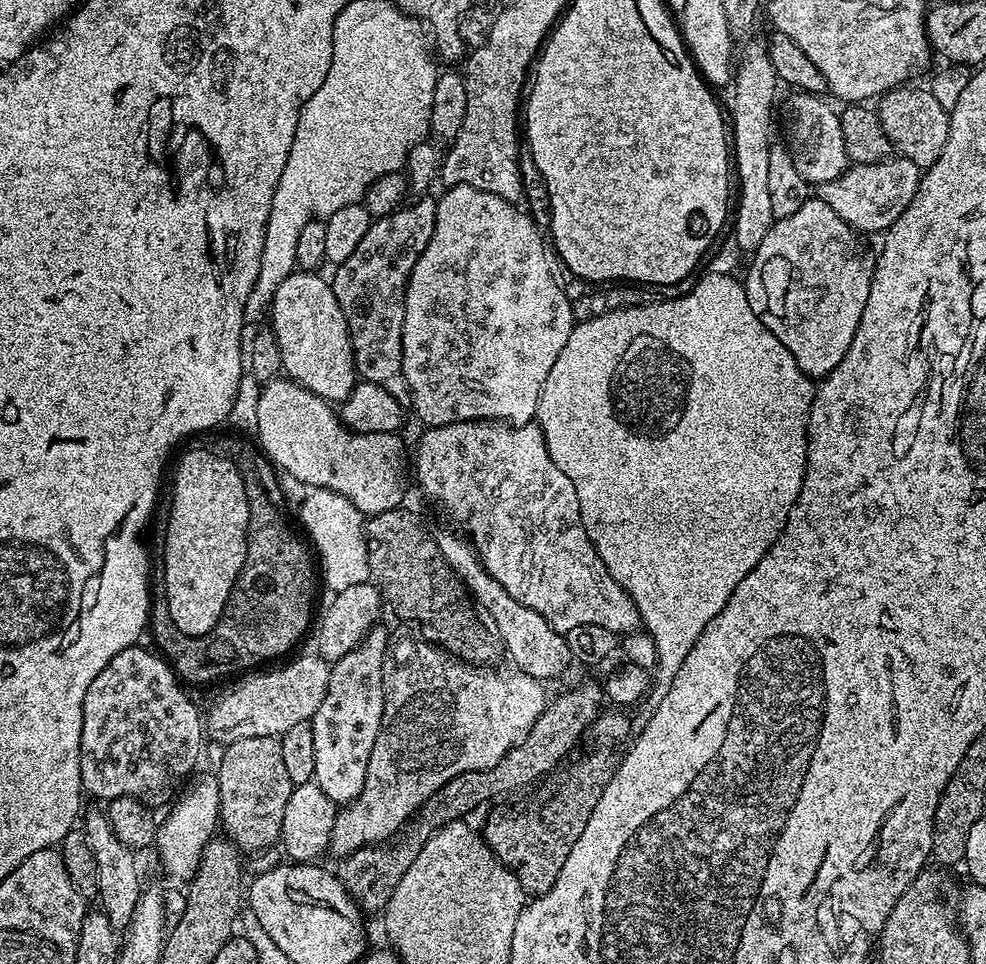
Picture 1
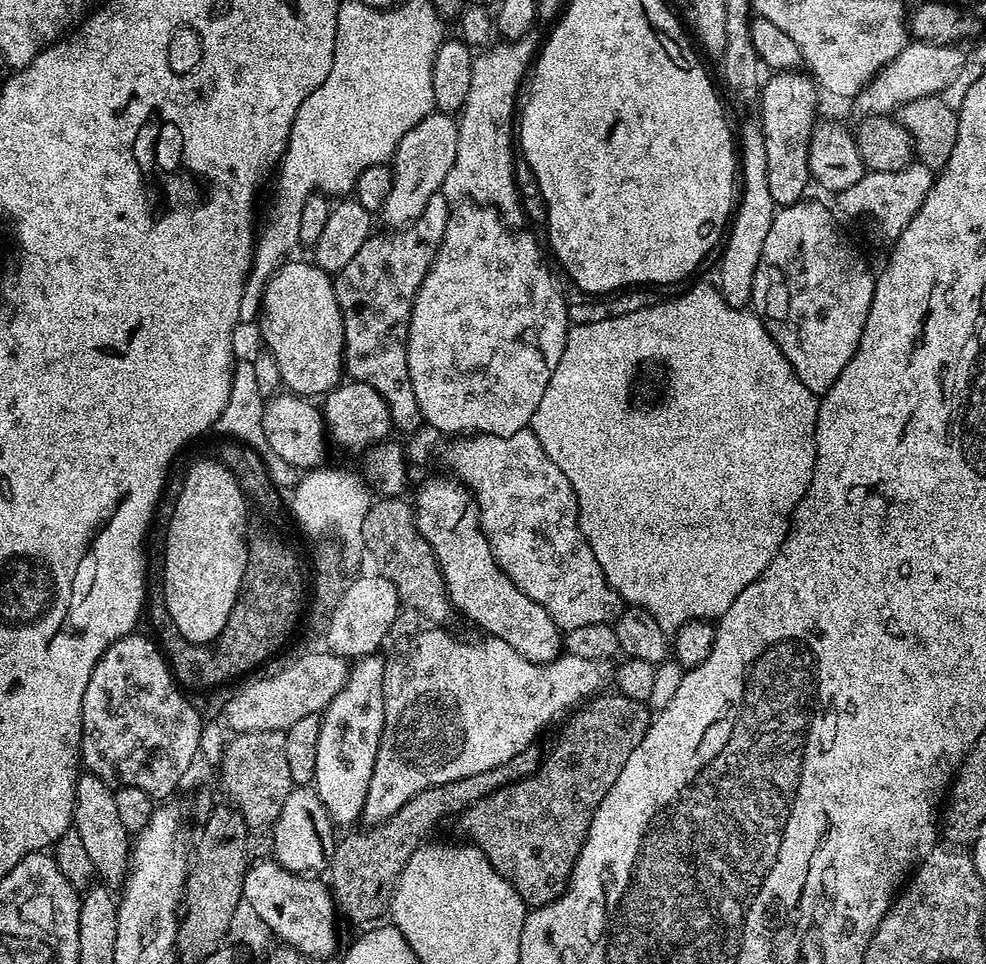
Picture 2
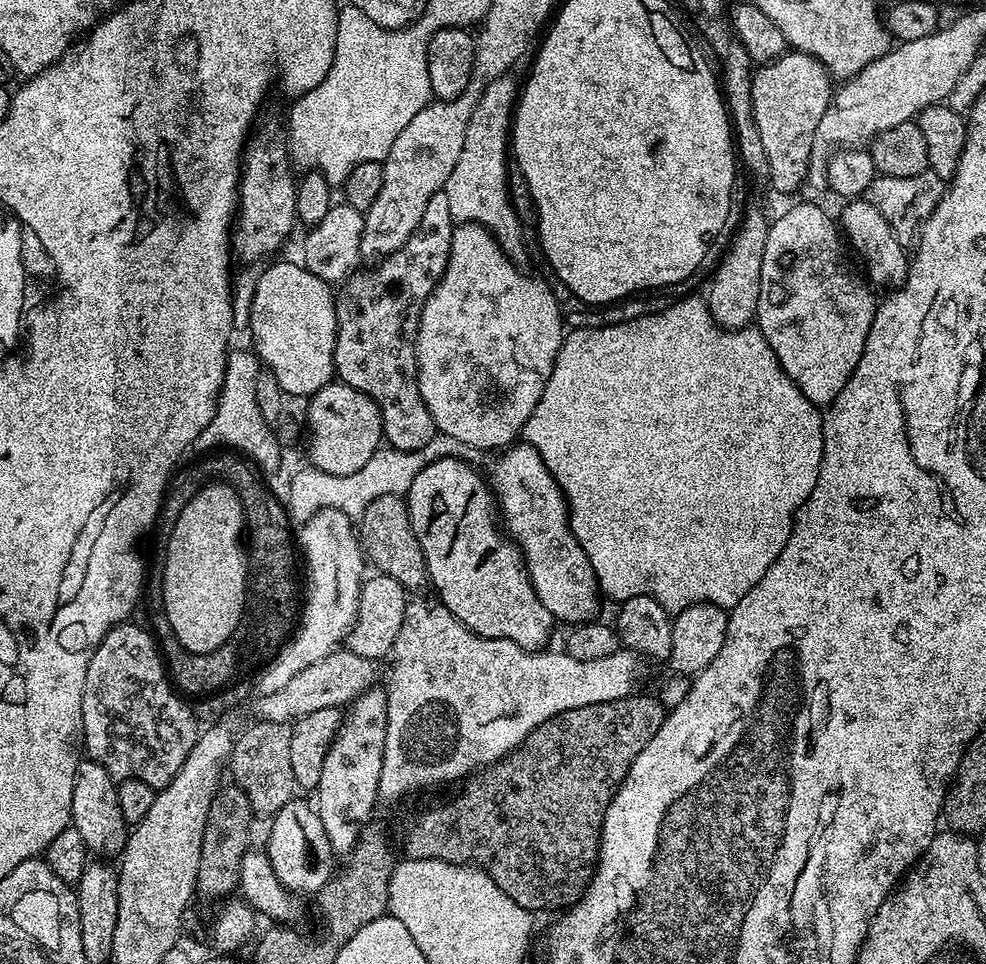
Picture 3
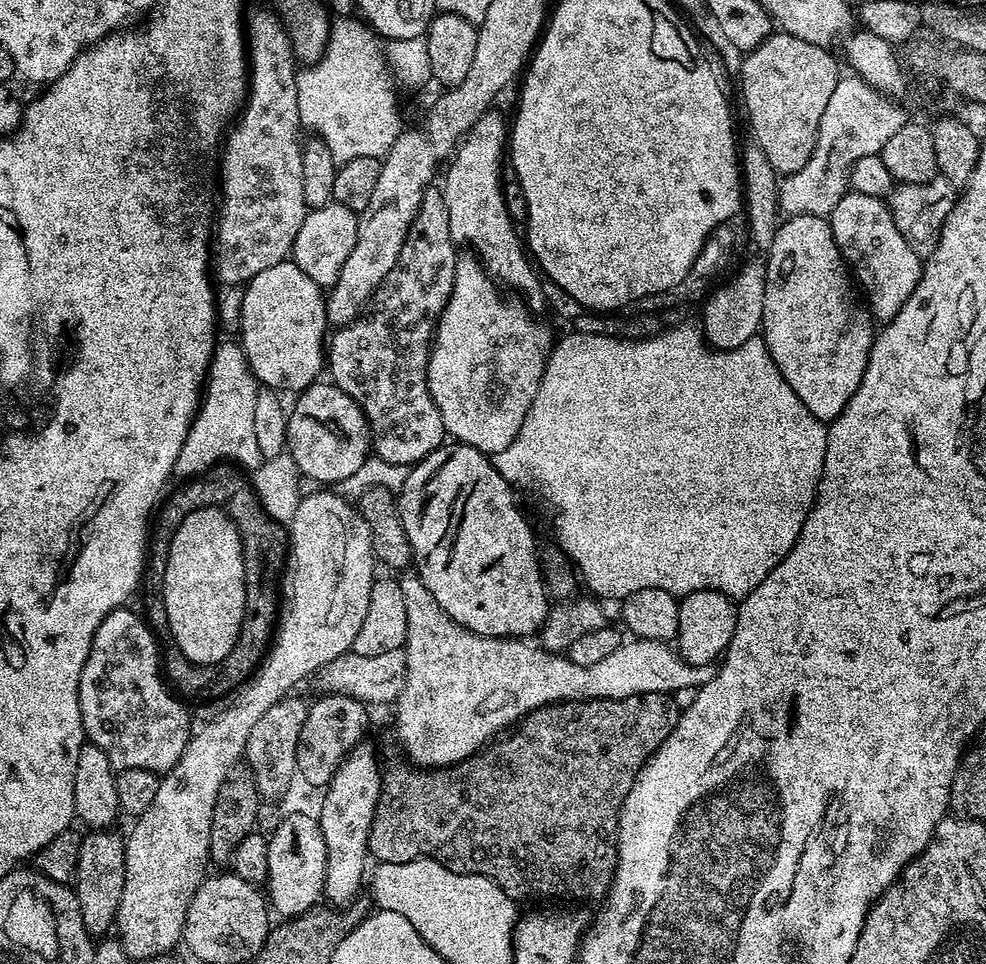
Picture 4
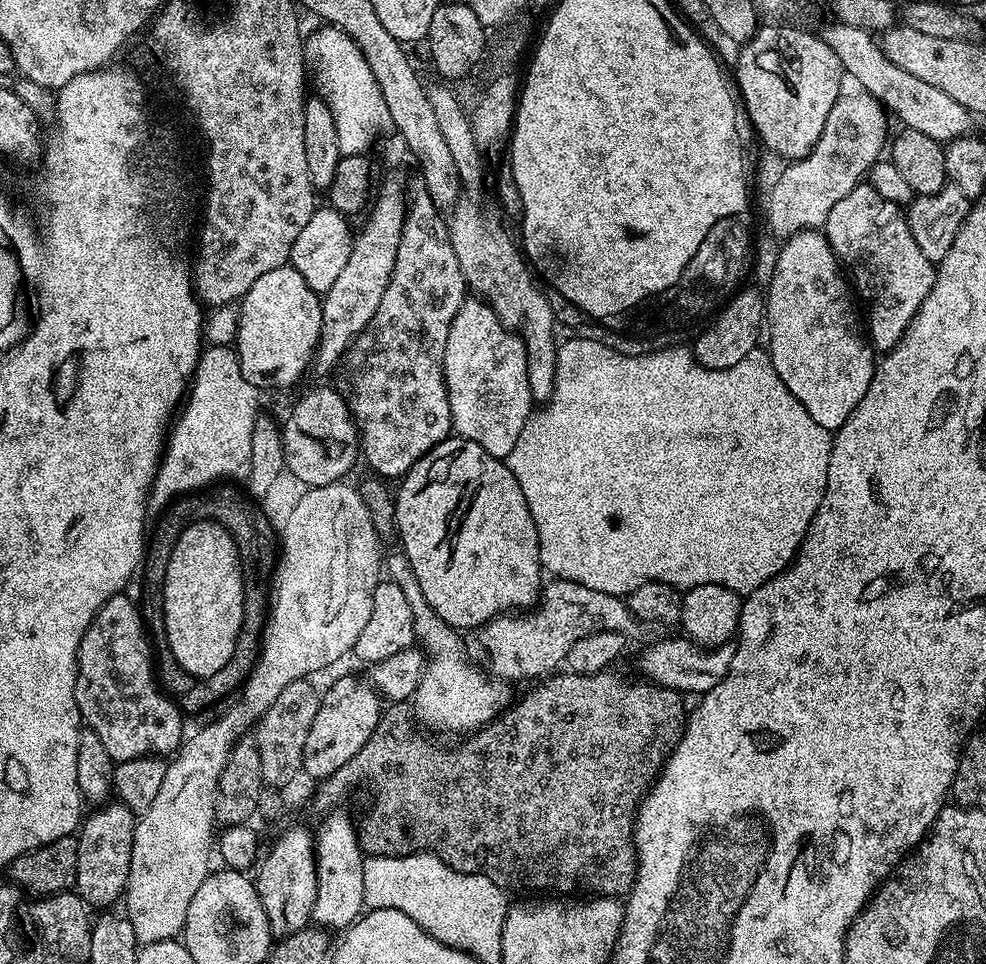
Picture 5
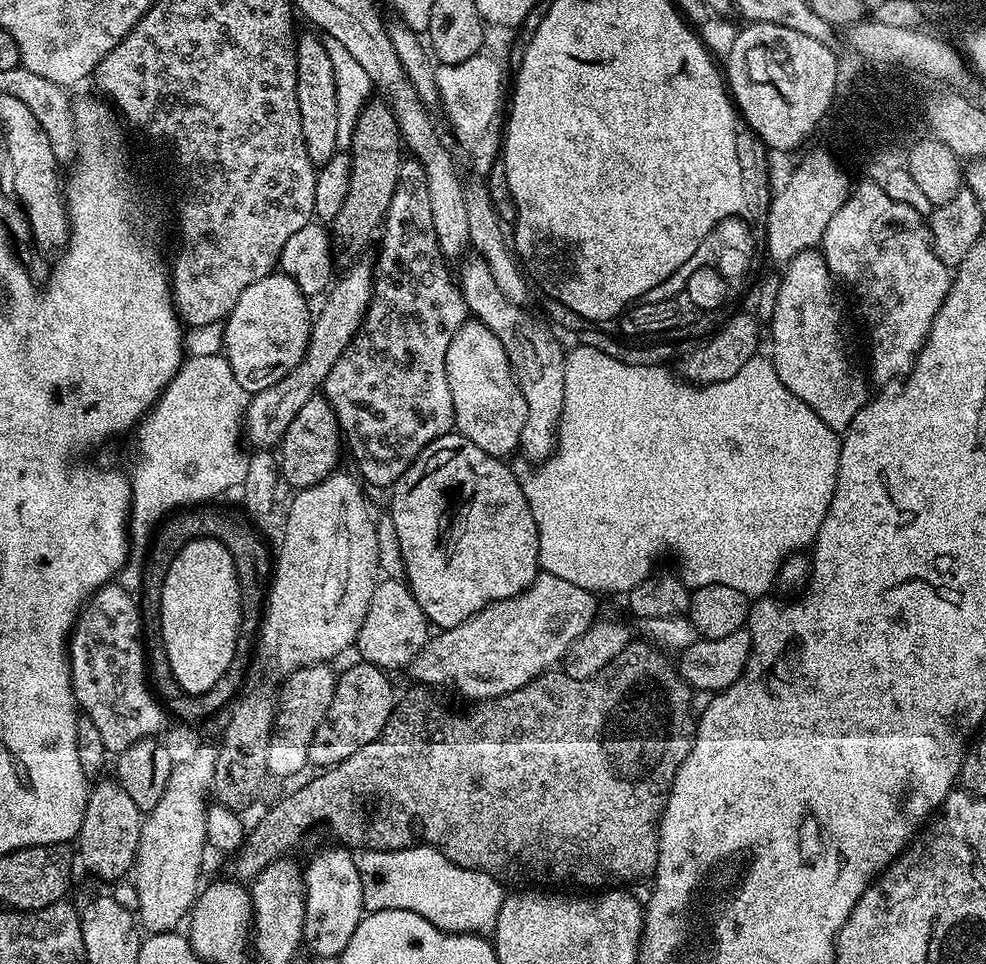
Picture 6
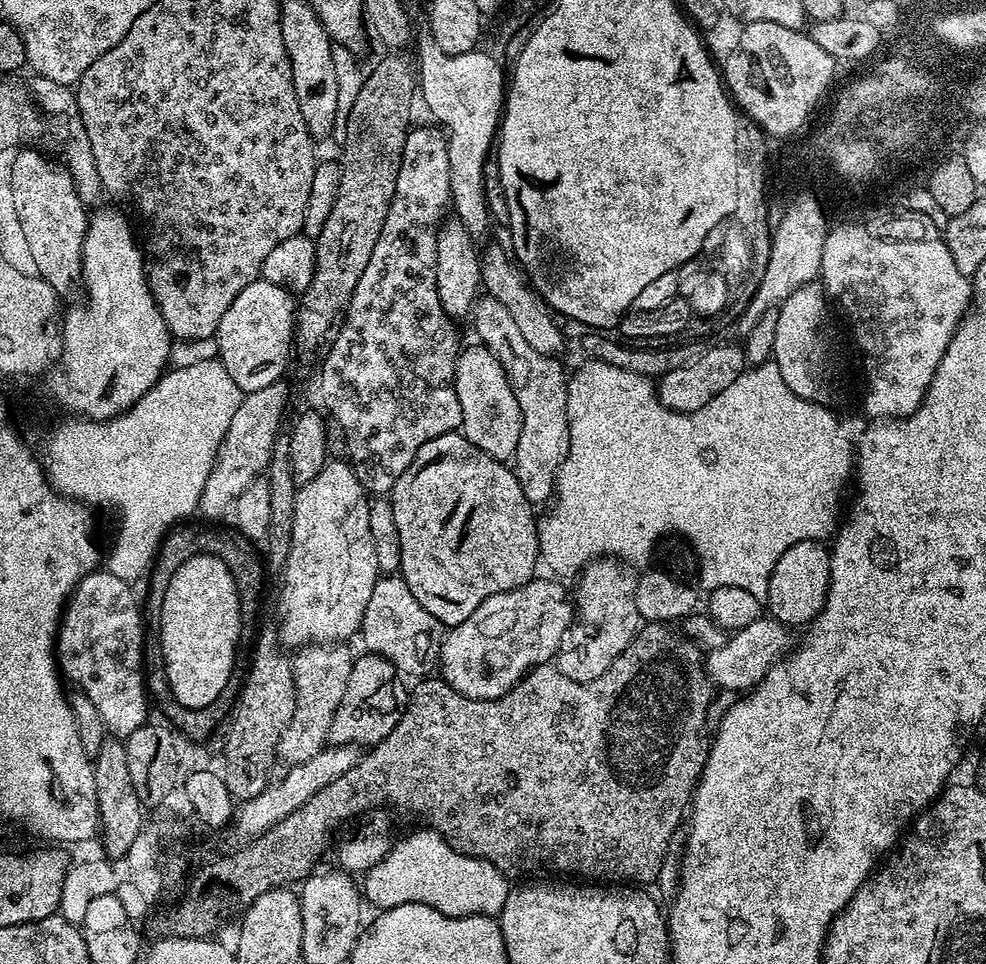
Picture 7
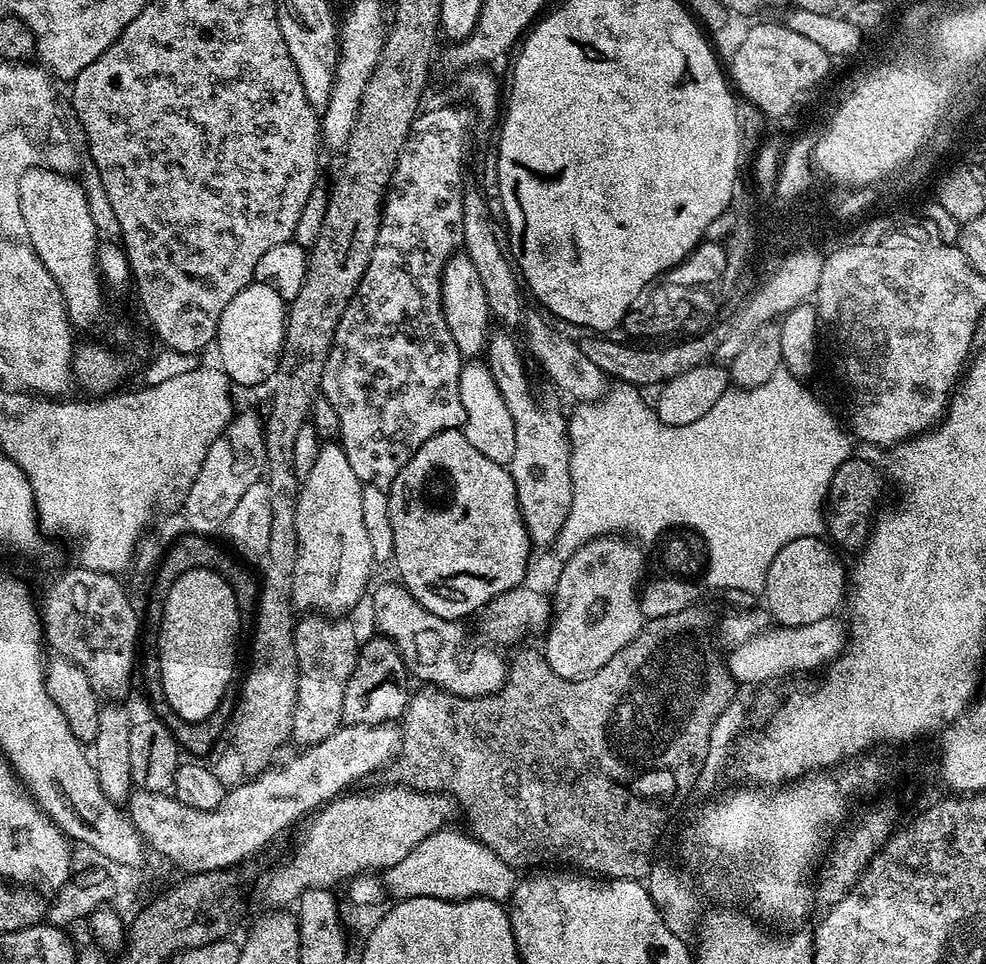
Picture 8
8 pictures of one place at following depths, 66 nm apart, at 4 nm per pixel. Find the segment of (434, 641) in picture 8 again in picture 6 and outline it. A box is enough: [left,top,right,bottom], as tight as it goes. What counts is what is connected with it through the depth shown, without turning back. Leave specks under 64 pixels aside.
[355,578,430,670]

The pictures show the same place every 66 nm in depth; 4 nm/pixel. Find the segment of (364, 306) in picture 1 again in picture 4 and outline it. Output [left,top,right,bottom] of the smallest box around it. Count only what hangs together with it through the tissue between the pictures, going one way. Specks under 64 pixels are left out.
[326,186,458,466]

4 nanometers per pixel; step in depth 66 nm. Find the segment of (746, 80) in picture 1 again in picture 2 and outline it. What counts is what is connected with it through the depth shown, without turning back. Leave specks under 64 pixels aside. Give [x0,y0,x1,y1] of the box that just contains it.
[718,122,778,308]

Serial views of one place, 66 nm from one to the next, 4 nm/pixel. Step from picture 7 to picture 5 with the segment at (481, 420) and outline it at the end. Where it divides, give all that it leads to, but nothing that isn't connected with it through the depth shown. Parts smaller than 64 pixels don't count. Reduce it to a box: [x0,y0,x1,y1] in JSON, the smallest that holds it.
[444,298,534,458]

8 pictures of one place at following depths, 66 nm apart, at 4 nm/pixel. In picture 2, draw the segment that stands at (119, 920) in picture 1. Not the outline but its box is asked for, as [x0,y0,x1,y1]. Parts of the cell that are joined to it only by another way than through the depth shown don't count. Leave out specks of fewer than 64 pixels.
[72,774,133,886]

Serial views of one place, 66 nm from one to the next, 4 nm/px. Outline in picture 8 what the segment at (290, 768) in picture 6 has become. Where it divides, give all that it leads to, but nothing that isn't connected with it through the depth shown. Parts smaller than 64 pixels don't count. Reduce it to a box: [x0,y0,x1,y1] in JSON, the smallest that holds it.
[291,614,360,746]

